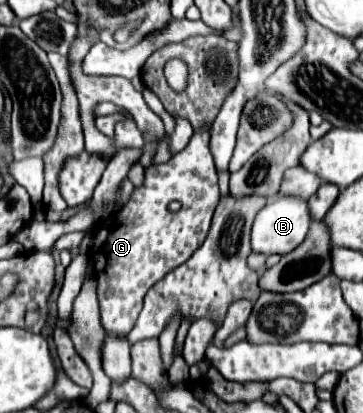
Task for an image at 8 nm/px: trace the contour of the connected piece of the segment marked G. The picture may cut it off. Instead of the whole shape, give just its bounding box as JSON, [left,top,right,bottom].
[88,129,220,337]

